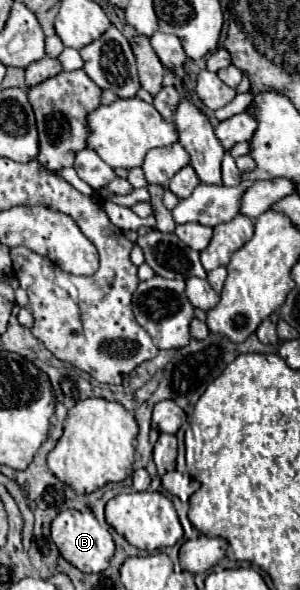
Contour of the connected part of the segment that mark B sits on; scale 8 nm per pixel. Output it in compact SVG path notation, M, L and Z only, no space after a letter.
M63 510L55 516L51 522L50 540L59 548L61 556L71 562L81 572L101 572L109 566L109 560L115 552L115 542L111 538L111 532L103 528L97 518L91 512L79 512L79 510Z

